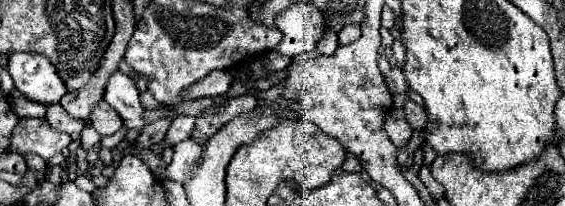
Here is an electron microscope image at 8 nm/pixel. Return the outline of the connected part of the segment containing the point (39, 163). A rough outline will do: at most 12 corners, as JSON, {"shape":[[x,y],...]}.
{"shape":[[25,154],[29,168],[36,170],[37,183],[45,180],[46,161],[39,155]]}

